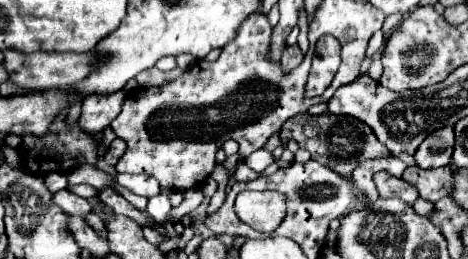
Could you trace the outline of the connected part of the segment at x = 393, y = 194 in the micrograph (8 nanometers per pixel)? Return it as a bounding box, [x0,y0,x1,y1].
[374,172,418,204]

